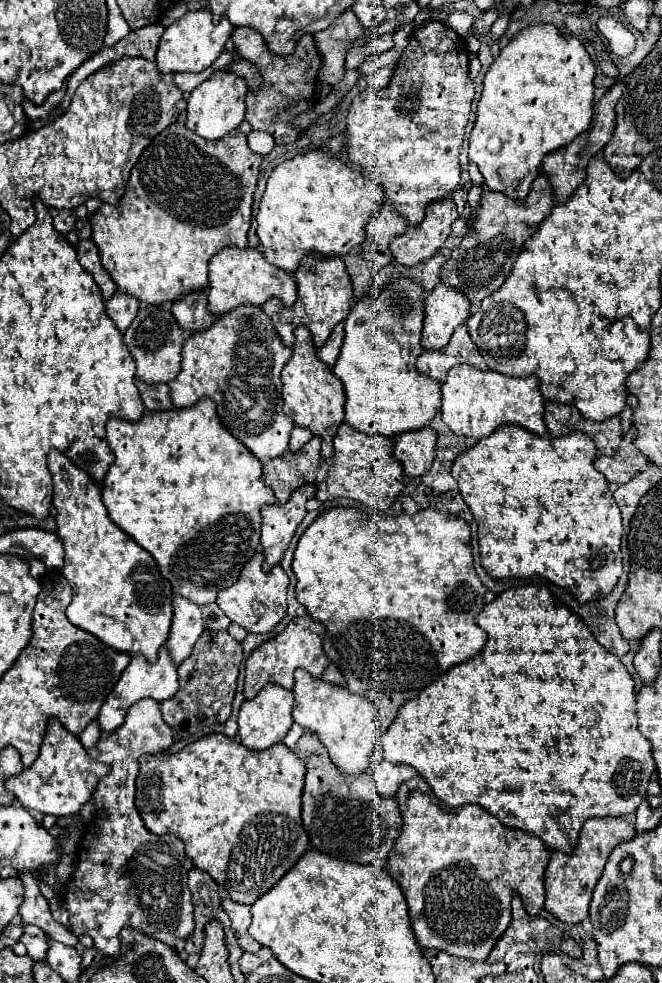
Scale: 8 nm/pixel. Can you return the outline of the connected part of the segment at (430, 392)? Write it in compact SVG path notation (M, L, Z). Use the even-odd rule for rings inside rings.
M399 275L391 279L383 289L371 289L367 295L355 303L345 321L345 339L333 373L345 385L345 421L357 431L371 435L393 437L403 431L415 431L429 425L435 413L441 409L441 383L419 373L415 369L417 357L423 353L421 333L425 319L425 297L423 283L419 279L411 279Z

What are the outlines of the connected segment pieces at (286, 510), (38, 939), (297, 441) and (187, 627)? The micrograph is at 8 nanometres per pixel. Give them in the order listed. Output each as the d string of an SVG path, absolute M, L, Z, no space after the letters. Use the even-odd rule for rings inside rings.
M305 486L293 491L285 505L273 503L273 505L265 505L265 509L261 509L261 517L263 517L261 545L263 545L263 555L265 555L265 563L263 563L265 571L269 571L273 565L277 565L281 561L297 525L301 523L301 519L307 513L305 501L313 494L311 493L307 497L303 488Z
M21 923L23 927L23 935L21 935L21 943L27 947L27 953L39 961L39 959L45 959L45 953L47 953L47 939L45 939L45 933L37 927L37 925L27 925L27 923Z
M293 427L293 431L291 431L291 443L289 443L289 449L291 451L299 451L309 439L313 437L313 433L307 429L307 427Z
M175 595L173 597L173 625L171 625L171 633L169 633L169 653L175 661L175 665L179 665L185 657L189 657L197 637L203 633L205 621L201 617L201 609L199 605L195 605L193 601Z

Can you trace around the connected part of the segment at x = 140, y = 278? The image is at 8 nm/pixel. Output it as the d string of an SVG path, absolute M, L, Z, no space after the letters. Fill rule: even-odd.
M183 121L169 125L143 149L125 187L125 195L117 205L103 203L91 217L93 241L99 247L101 263L117 283L119 291L137 297L147 305L175 301L189 291L207 289L207 263L225 245L247 245L251 223L253 193L263 155L247 147L247 139L233 129L223 139L205 141L185 127Z

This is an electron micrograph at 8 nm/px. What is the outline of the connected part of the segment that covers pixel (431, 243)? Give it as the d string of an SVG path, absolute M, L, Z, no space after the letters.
M451 195L429 203L425 209L425 219L415 227L407 227L403 235L397 235L391 241L395 261L401 265L415 265L435 255L447 241L451 225L457 217L457 205Z

